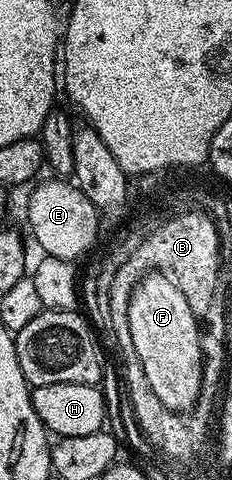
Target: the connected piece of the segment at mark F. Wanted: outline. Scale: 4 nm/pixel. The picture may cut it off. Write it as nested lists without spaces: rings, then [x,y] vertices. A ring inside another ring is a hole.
[[[150,271],[142,278],[131,295],[128,305],[128,324],[131,327],[132,342],[143,364],[143,379],[151,388],[153,397],[160,399],[164,407],[174,413],[185,414],[193,410],[201,395],[202,381],[202,335],[199,318],[188,307],[188,299],[180,295],[180,287],[164,273]]]

